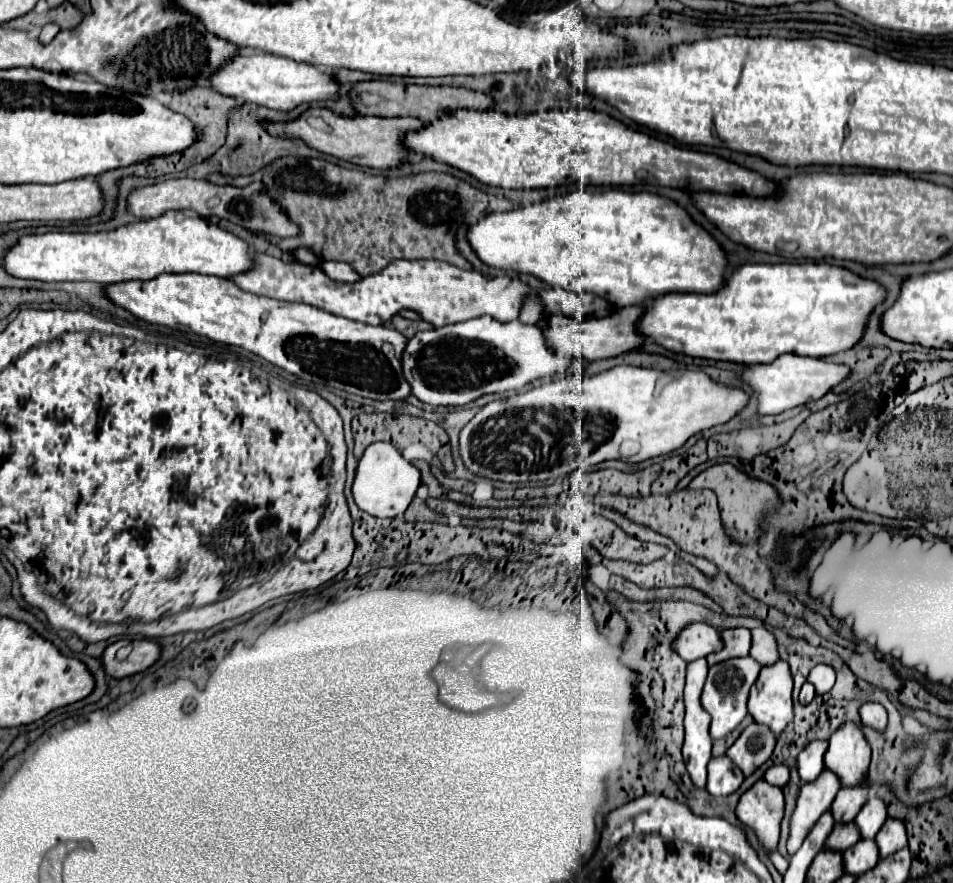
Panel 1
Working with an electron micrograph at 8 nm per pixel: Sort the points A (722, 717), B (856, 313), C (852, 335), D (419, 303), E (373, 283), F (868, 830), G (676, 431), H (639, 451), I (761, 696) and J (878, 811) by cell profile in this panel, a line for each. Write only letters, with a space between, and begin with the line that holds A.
A
B C
D E
F J
G H
I

